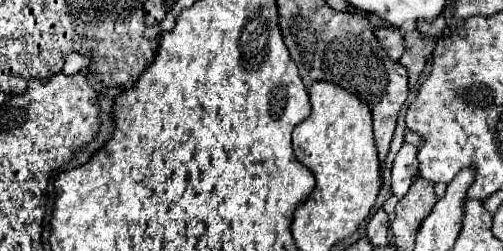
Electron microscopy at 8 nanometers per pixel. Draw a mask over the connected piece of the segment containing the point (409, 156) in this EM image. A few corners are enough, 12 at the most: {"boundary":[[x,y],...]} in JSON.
{"boundary":[[403,143],[393,161],[391,193],[405,197],[419,173],[419,149]]}

